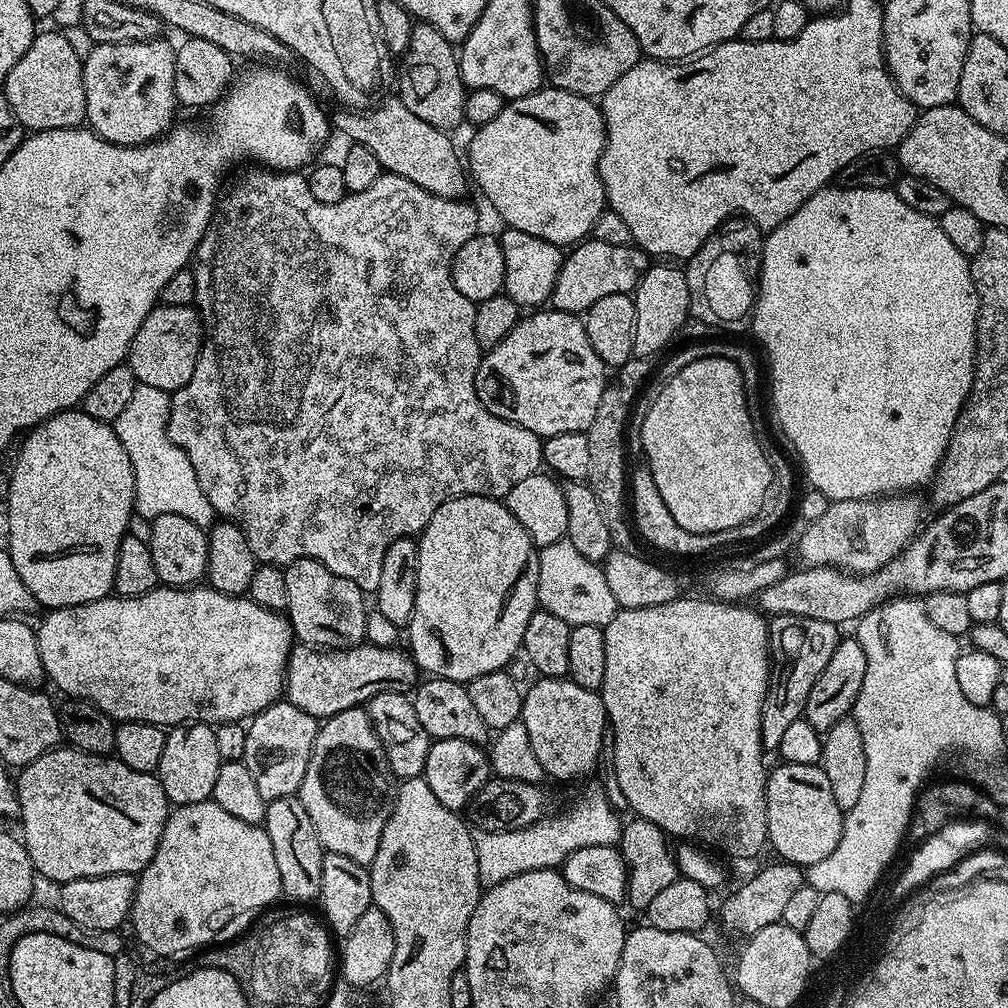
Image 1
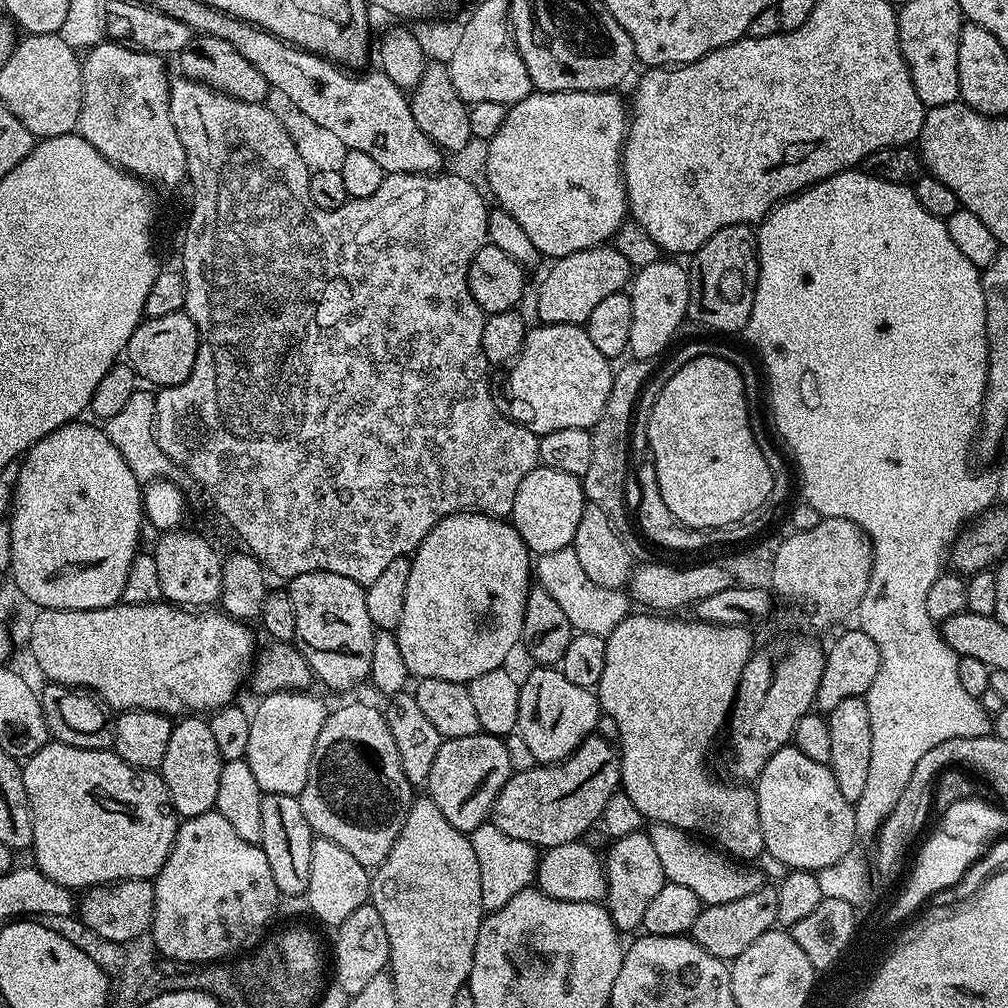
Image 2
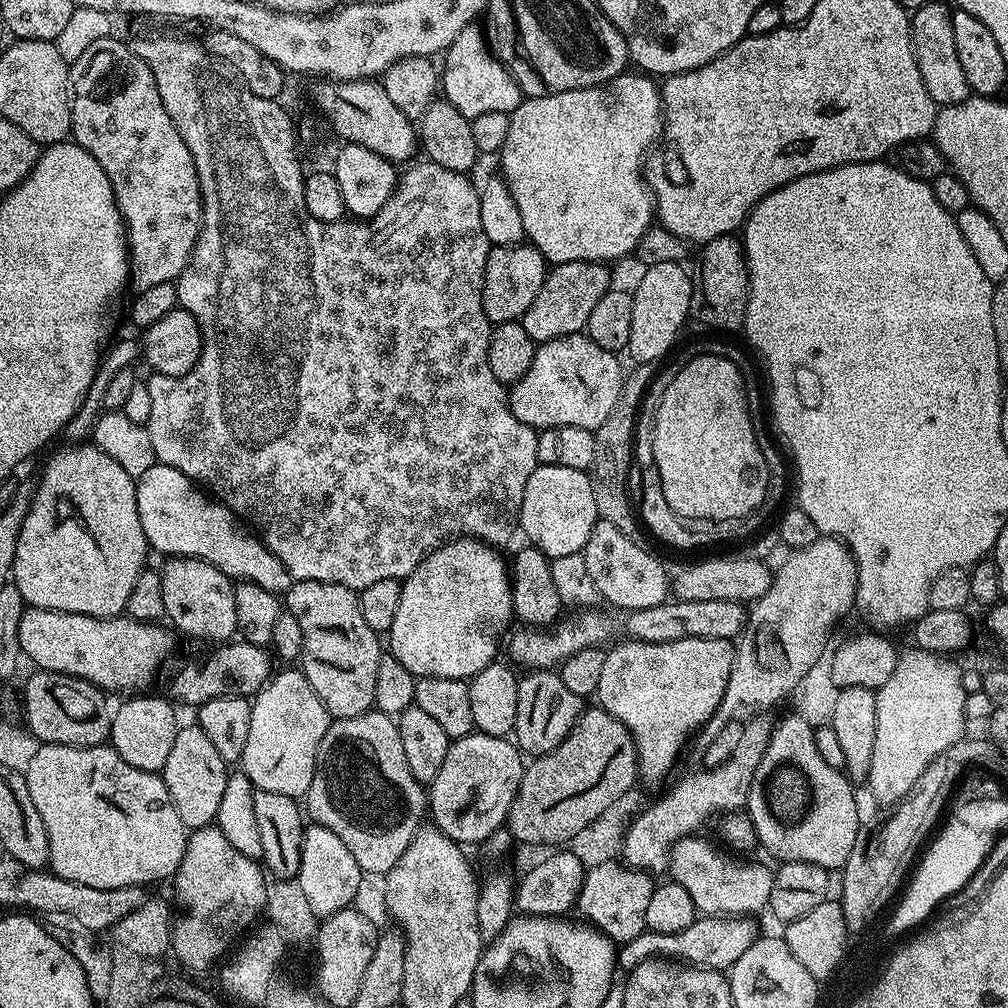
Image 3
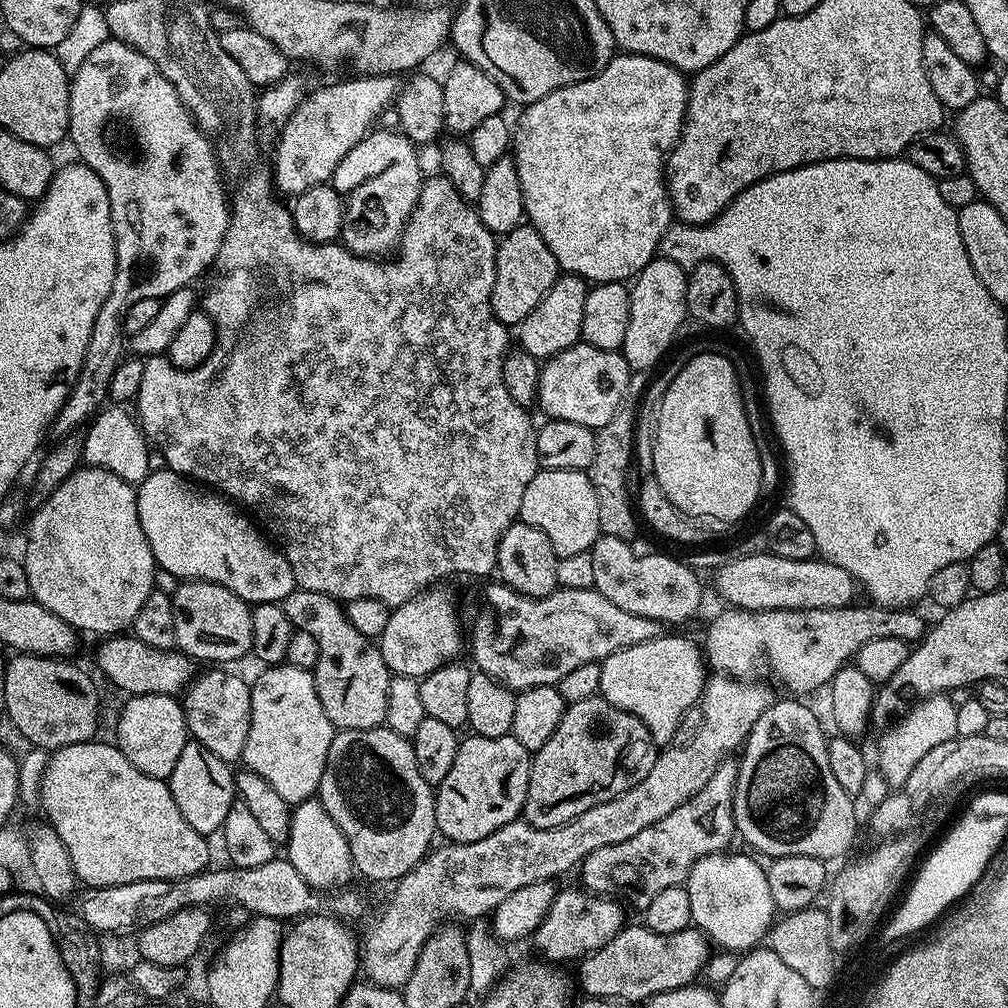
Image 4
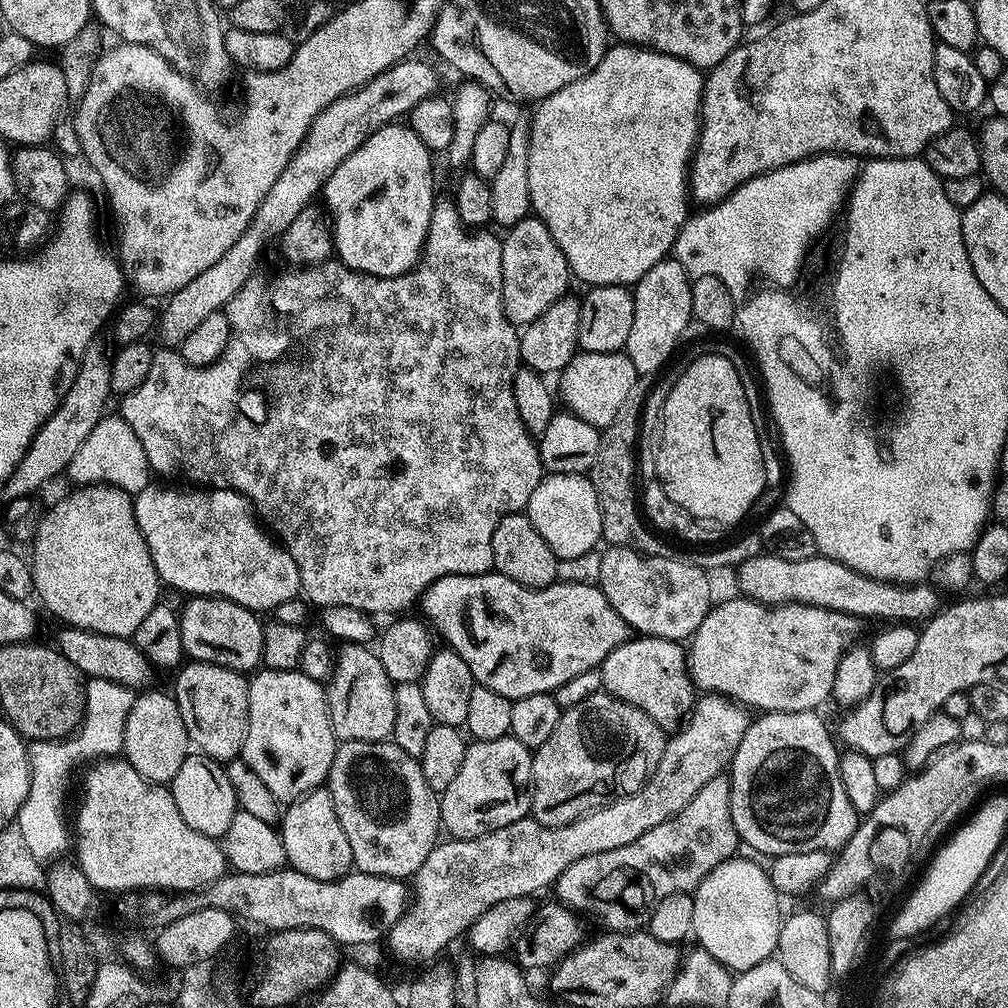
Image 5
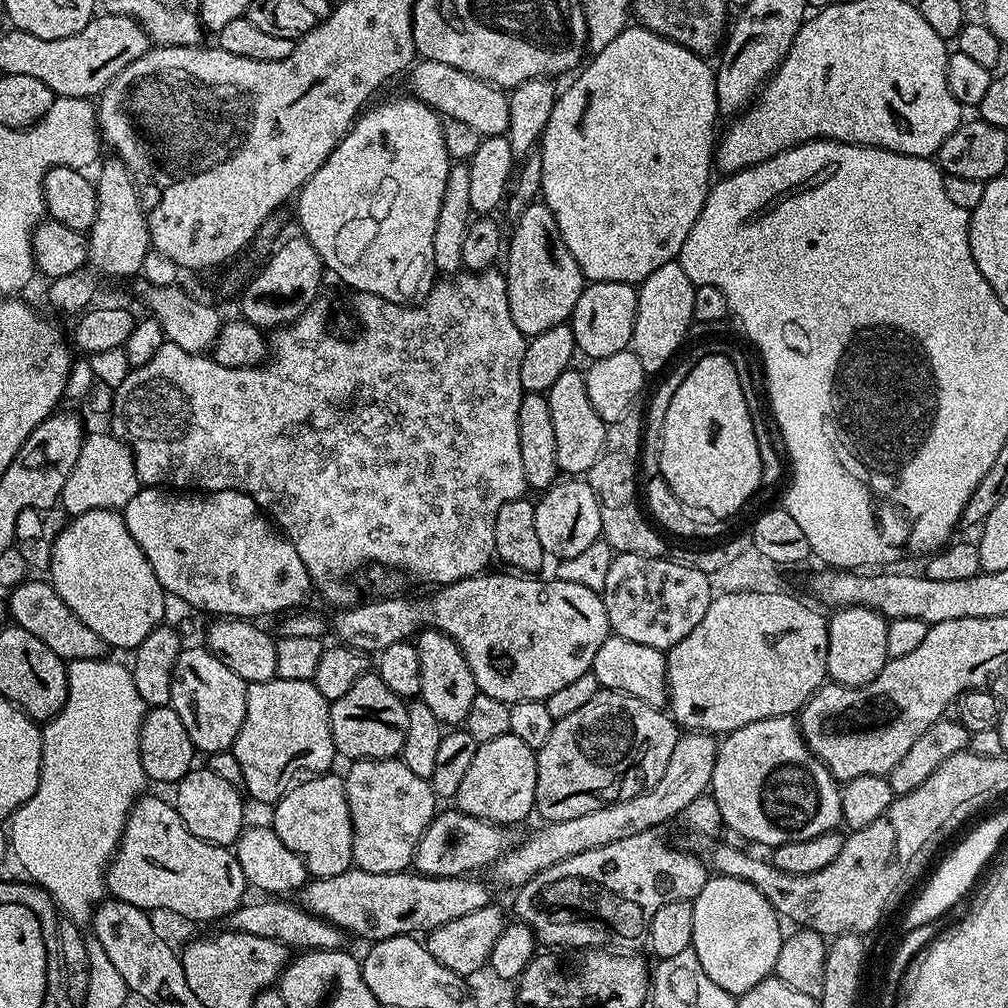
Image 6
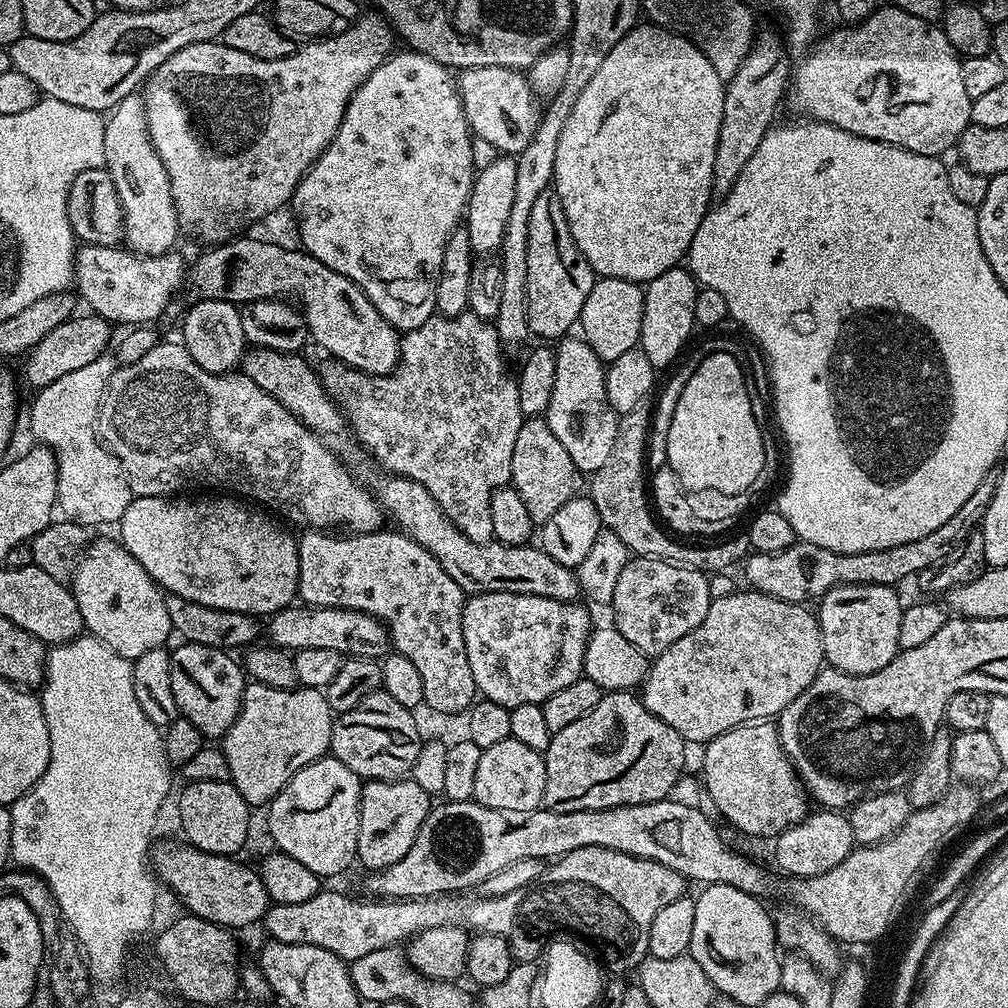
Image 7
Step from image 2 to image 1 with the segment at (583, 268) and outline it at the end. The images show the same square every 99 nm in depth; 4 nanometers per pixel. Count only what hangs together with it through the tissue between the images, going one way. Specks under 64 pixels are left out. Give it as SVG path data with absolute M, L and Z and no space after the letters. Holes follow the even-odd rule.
M585 239L565 255L558 270L558 280L554 282L551 307L558 312L583 314L590 306L594 306L594 302L610 298L610 294L635 293L636 287L640 285L642 277L648 273L649 267L648 253L632 244L610 246L610 242Z

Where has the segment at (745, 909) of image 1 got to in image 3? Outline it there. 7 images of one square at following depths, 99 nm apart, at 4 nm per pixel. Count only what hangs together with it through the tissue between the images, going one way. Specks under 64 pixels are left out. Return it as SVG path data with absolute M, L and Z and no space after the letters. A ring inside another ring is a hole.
M701 915L686 930L678 930L678 934L658 934L645 930L619 949L618 964L621 969L637 968L642 962L657 957L673 962L683 962L698 968L712 968L716 972L730 970L746 950L758 939L755 919L752 916L706 916Z

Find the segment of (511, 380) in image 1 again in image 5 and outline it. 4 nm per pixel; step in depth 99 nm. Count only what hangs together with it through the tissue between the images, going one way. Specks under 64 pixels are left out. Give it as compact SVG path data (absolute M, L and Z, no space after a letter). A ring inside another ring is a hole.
M577 351L576 356L559 377L560 388L564 391L564 400L569 409L581 416L590 426L603 430L614 422L622 401L630 395L638 374L634 362L623 351L619 352L585 352Z

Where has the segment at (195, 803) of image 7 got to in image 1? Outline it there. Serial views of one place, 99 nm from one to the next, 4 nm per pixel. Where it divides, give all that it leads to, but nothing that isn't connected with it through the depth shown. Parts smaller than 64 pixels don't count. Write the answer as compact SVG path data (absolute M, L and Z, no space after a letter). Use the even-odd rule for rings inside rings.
M189 722L169 727L166 732L166 746L162 746L162 762L158 762L155 775L160 777L162 790L166 790L166 798L169 805L193 804L203 800L213 799L215 782L218 770L221 766L221 758L218 754L218 742L214 739L215 727L203 722Z

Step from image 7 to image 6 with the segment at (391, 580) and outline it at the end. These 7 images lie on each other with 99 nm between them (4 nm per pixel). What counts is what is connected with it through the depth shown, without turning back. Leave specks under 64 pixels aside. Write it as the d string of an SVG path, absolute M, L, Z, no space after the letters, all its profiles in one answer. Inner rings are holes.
M425 627L415 637L414 643L416 646L416 657L420 660L419 699L424 700L426 706L430 706L430 711L434 713L434 718L438 718L441 725L463 725L466 714L470 714L470 706L474 703L478 689L474 682L474 674L470 674L470 666L466 666L466 658L462 654L462 650L446 633L440 632L436 628Z

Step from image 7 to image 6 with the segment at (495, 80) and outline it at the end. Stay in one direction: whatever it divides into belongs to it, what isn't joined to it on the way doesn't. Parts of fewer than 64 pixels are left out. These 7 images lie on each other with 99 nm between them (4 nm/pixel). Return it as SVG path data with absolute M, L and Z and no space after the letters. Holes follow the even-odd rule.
M427 58L421 59L407 73L406 79L408 79L409 86L412 87L411 95L422 103L435 108L441 117L466 122L480 133L481 137L502 136L507 133L510 106L505 89L498 88L495 84L488 84L485 80L474 78L454 66L446 66L446 62Z

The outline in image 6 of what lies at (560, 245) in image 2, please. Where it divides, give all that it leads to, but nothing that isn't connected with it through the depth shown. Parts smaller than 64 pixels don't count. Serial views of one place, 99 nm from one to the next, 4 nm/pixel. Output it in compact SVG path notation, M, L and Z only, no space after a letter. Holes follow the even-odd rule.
M643 26L625 28L622 34L618 34L618 38L614 38L614 42L610 42L610 46L595 53L591 59L583 65L584 73L565 92L563 89L557 95L554 110L550 110L550 122L546 122L546 130L538 145L538 155L542 162L540 196L542 203L554 214L562 242L566 242L566 250L574 254L574 262L578 262L585 281L622 282L636 286L654 270L658 270L658 266L666 266L679 257L682 242L686 242L686 234L690 234L694 222L698 222L698 214L702 214L704 209L709 187L714 180L714 149L718 143L716 73L705 57Z

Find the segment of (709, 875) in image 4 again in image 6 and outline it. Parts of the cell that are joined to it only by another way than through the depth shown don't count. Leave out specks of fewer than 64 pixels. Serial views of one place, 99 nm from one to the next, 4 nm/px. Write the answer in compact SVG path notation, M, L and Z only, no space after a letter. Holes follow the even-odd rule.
M716 874L706 882L706 886L702 886L692 905L694 906L694 934L691 948L698 954L698 962L702 962L702 970L706 970L706 974L710 974L710 979L718 982L722 990L738 998L758 982L773 975L782 939L782 931L780 932L782 920L757 888L750 886L750 882L745 880Z

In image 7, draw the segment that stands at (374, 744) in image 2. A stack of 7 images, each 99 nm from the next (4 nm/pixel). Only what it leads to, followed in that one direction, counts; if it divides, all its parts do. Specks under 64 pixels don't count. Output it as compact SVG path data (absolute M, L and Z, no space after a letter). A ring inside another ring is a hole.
M411 778L403 780L370 780L360 789L360 817L358 818L358 846L356 860L365 864L365 869L389 868L398 862L398 858L406 858L406 850L414 846L414 838L418 838L418 830L422 822L426 822L430 811L430 793L422 790Z

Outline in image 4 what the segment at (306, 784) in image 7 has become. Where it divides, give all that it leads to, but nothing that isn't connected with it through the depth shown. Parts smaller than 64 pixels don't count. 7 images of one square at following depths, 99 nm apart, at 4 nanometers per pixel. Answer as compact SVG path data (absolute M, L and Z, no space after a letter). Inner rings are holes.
M319 799L304 800L293 807L286 851L286 859L292 863L294 870L298 870L310 887L321 894L343 889L347 885L344 883L354 876L350 846L342 830L338 830L334 818L330 818L320 805Z

